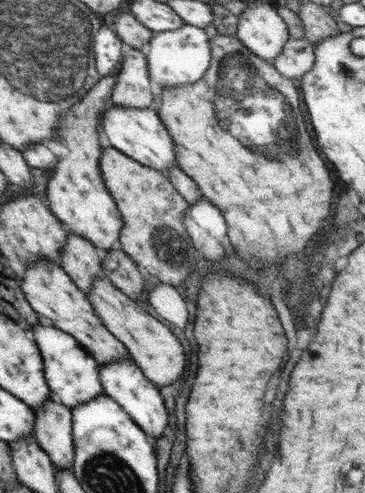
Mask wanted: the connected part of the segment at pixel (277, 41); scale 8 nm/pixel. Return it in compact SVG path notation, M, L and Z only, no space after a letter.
M253 1L239 14L237 37L254 56L273 64L290 38L284 19L270 4Z

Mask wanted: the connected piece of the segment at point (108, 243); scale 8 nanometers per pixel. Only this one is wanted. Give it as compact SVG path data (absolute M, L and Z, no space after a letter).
M117 75L102 77L82 97L80 103L66 111L59 120L57 140L66 148L68 154L58 159L51 167L52 174L48 179L46 198L50 210L60 219L66 230L89 240L95 247L110 251L114 242L119 239L124 221L112 195L108 193L99 169L99 160L103 149L98 141L98 122L100 111L111 98Z

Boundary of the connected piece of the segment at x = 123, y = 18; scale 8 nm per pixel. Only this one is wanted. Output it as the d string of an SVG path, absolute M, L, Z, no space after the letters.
M119 12L112 16L114 32L121 38L122 43L133 49L144 51L154 32L136 20L132 13Z

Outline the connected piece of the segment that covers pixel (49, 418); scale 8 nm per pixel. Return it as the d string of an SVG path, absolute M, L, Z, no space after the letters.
M57 399L48 400L42 408L35 411L36 427L33 430L33 436L42 450L48 454L54 466L58 469L71 470L74 461L74 445L72 432L72 414L71 409L64 407Z

